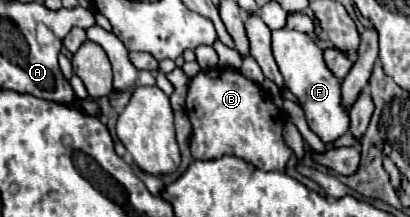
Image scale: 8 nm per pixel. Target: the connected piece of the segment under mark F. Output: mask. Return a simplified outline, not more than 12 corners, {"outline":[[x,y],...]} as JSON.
{"outline":[[272,31],[272,53],[308,127],[350,131],[340,79],[312,35]]}

